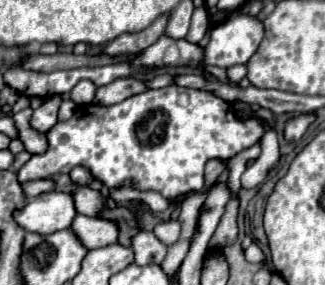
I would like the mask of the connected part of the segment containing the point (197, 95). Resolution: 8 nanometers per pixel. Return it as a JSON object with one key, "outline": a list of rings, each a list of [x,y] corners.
{"outline":[[[168,86],[142,92],[114,106],[78,106],[70,120],[58,122],[46,134],[46,138],[50,140],[50,152],[46,152],[46,156],[32,156],[30,162],[20,168],[18,180],[24,184],[28,180],[42,180],[52,174],[66,174],[74,166],[82,166],[90,170],[90,174],[106,188],[120,188],[124,182],[132,182],[134,190],[156,190],[164,198],[174,198],[192,190],[202,190],[204,166],[208,160],[228,160],[238,152],[254,146],[262,138],[262,134],[264,130],[258,118],[240,120],[232,104],[218,100],[218,96],[210,96],[210,92],[198,92],[190,88]]]}

